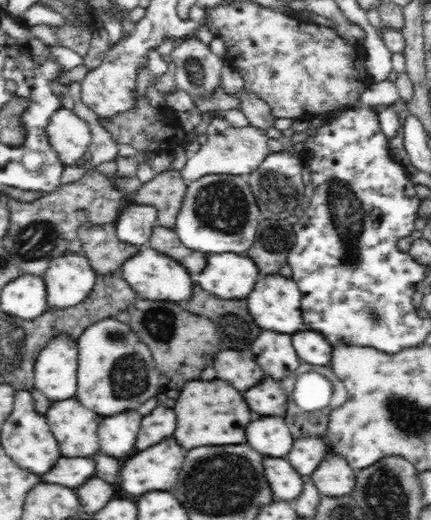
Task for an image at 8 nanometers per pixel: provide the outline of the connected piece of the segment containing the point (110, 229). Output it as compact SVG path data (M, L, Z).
M115 223L83 225L78 238L91 260L91 266L101 276L120 274L127 259L139 253L139 247L120 240Z

